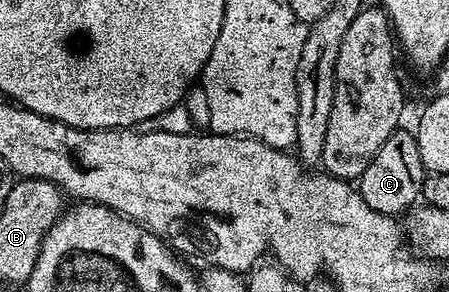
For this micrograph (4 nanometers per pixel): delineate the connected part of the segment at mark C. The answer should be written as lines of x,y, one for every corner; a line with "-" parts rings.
400,126
392,134
388,134
384,146
376,150
376,158
368,162
368,170
364,170
364,174
358,177
356,187
364,198
364,202
372,206
372,210
385,216
398,218
401,217
400,214
405,208
413,209
419,203
422,183
425,182
427,175
427,170
420,158
417,135
411,129
409,132
406,126

